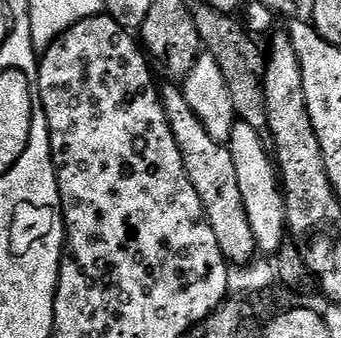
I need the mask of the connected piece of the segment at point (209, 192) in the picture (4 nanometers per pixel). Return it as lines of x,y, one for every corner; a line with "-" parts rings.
164,85
161,97
167,119
173,128
173,136
177,140
177,148
181,148
185,172
193,188
197,188
197,196
201,196
203,211
207,213
213,236
217,236
217,244
221,244
221,252
231,264
252,261
256,257
257,247
253,240
253,230
249,228
249,218
245,216
241,190
237,188
237,171
233,168
233,156
224,143
213,140
213,136
205,132
205,124
197,120
197,112
189,108
186,93
180,87
178,90
175,86

